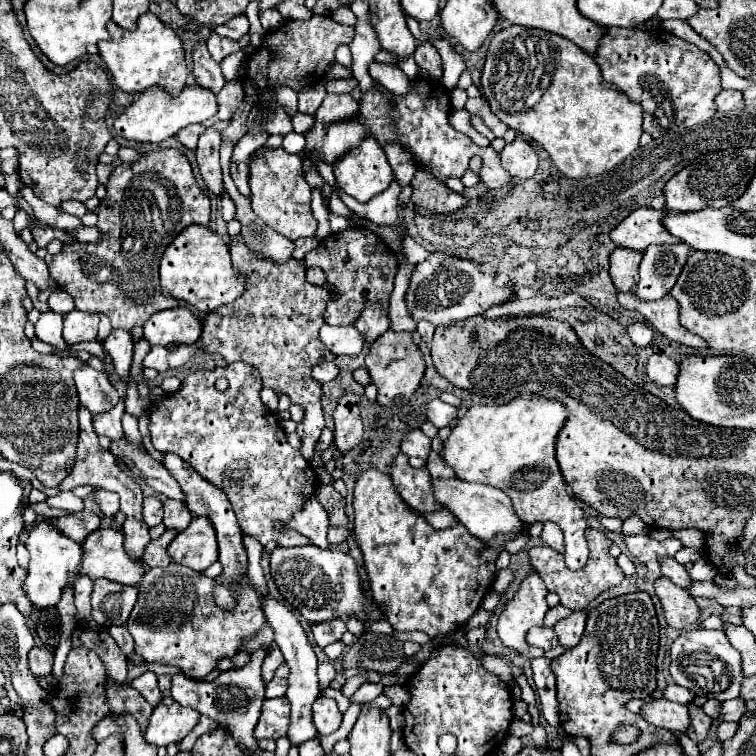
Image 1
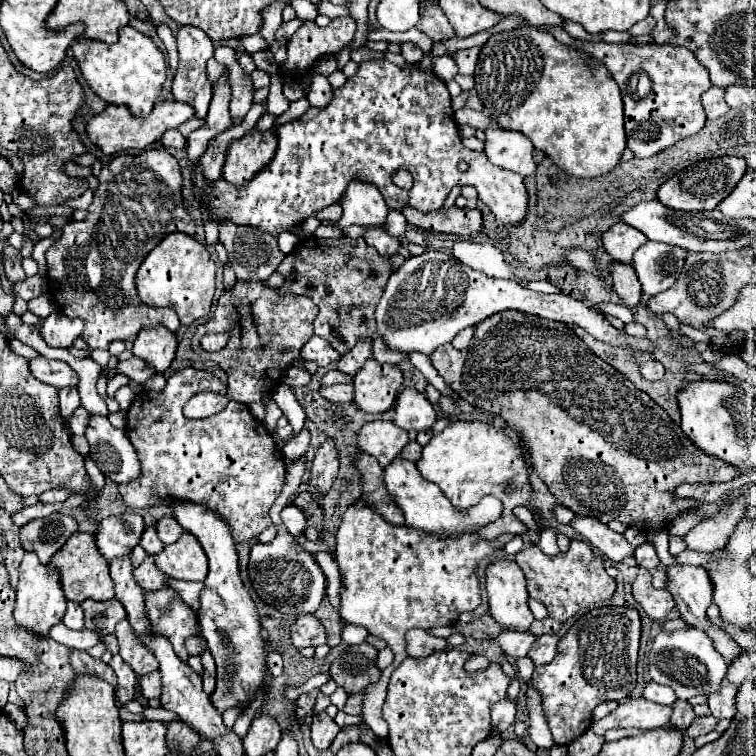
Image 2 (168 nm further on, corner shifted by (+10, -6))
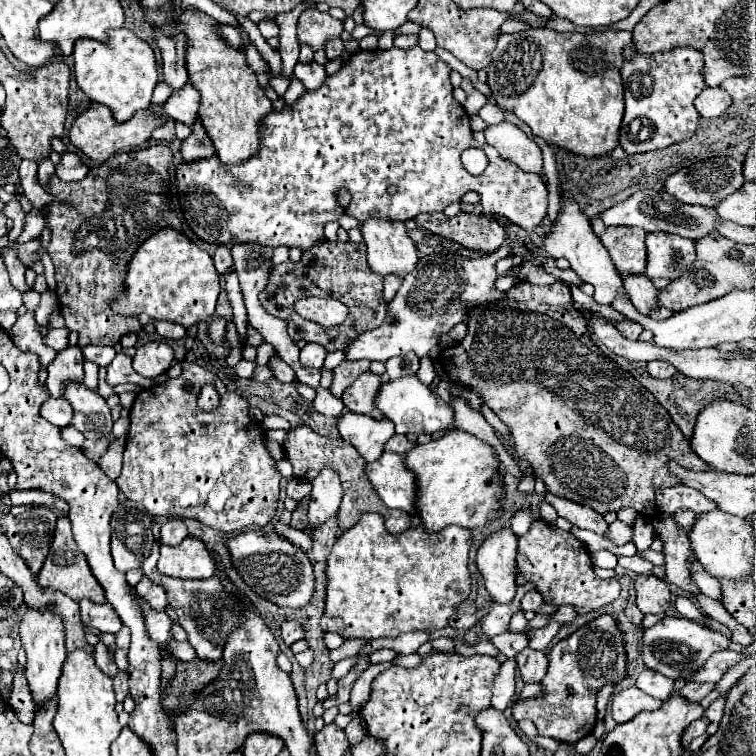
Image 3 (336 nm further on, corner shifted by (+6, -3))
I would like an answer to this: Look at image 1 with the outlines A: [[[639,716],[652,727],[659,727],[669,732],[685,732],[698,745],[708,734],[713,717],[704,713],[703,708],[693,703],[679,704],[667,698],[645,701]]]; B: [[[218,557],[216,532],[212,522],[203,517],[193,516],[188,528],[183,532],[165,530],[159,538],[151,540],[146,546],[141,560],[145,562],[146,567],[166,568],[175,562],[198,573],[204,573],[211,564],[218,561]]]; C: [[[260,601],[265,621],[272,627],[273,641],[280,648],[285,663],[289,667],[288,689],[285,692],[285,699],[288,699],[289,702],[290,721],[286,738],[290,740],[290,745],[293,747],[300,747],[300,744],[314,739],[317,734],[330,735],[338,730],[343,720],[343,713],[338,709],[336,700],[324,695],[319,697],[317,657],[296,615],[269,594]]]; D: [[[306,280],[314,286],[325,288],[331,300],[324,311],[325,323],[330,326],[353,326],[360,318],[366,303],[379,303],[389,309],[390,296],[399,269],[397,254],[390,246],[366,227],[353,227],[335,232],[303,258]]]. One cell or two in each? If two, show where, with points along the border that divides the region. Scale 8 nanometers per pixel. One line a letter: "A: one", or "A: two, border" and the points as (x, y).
A: two, border (687, 705), (689, 725), (686, 728), (686, 732)
B: two, border (177, 533), (166, 549), (172, 561)
C: two, border (319, 697), (312, 704), (312, 721), (318, 733)
D: two, border (306, 268), (319, 267), (323, 271), (325, 281), (335, 293), (334, 295), (329, 294)

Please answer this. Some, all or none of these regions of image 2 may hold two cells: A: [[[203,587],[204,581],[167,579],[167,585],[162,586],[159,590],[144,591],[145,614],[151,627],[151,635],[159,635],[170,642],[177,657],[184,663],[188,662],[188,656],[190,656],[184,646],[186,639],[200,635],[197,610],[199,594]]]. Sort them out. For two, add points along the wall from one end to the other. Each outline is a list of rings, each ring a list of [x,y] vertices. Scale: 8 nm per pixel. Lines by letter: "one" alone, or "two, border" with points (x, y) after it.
A: two, border (167, 585), (169, 584), (173, 587), (196, 611)

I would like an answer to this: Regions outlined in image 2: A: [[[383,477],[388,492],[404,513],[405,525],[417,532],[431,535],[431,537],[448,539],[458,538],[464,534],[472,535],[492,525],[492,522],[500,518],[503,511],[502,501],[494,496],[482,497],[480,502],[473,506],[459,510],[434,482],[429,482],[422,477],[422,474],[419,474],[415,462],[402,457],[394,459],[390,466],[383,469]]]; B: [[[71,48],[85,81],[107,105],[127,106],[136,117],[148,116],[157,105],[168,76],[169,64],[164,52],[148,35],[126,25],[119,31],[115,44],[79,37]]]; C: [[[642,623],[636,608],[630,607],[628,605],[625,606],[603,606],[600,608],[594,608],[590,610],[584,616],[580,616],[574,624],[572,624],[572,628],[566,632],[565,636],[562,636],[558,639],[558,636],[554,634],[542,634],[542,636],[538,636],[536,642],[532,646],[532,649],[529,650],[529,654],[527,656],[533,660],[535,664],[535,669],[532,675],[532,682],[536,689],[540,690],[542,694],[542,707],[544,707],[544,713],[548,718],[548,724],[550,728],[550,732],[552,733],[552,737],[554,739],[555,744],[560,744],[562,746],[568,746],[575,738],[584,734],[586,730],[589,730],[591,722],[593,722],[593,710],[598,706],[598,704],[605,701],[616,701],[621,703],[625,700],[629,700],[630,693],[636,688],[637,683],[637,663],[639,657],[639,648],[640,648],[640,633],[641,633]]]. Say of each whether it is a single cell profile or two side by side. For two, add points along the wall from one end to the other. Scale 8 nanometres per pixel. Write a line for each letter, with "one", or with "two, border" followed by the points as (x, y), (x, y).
A: one
B: one
C: two, border (559, 639), (557, 641), (557, 652), (553, 658), (548, 663), (535, 666)

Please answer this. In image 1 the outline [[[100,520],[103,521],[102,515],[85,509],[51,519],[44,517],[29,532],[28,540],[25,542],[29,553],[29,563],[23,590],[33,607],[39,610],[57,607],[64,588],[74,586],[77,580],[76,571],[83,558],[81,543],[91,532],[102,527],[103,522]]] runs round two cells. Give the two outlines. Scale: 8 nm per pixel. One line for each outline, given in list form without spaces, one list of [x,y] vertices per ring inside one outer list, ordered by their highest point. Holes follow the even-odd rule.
[[[82,510],[81,512],[70,512],[65,516],[51,518],[51,526],[58,529],[61,534],[72,538],[74,542],[81,544],[91,532],[95,532],[102,527],[102,515],[94,514],[90,510]]]
[[[46,517],[29,533],[25,542],[29,553],[27,575],[23,584],[25,596],[30,599],[33,607],[39,610],[57,607],[64,588],[73,587],[77,580],[76,571],[83,558],[81,544],[61,534],[58,529],[51,526],[51,519]]]

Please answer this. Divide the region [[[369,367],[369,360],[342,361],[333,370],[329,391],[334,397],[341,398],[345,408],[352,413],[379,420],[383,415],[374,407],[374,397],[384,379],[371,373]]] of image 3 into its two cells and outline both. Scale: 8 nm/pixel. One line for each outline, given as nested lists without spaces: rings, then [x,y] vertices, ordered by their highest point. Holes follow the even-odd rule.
[[[359,360],[359,362],[342,361],[342,363],[333,370],[333,379],[331,379],[331,384],[329,385],[331,395],[336,398],[341,398],[346,388],[354,383],[355,379],[357,379],[361,373],[369,371],[369,367],[369,360]]]
[[[371,371],[361,373],[341,396],[345,408],[352,413],[367,415],[372,419],[382,419],[382,413],[374,407],[374,397],[383,381],[383,377],[375,375]]]

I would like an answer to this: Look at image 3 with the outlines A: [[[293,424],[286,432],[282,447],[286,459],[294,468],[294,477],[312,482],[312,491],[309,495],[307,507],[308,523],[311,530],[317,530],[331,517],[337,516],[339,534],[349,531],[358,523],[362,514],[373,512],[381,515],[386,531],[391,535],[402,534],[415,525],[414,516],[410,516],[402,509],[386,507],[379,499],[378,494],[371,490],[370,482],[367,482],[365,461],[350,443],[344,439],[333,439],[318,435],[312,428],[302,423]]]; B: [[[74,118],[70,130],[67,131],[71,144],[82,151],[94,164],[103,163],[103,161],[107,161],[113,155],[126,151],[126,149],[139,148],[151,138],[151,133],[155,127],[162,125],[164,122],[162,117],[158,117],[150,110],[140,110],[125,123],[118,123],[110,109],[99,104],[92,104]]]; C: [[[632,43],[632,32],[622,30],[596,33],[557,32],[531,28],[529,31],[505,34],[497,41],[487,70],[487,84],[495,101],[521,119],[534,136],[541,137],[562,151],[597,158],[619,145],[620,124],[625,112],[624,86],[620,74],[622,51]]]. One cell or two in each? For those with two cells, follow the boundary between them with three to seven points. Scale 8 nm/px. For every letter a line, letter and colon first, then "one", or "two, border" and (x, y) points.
A: two, border (311, 481), (326, 467), (334, 471), (339, 478), (342, 488), (342, 497), (337, 515)
B: one
C: one

